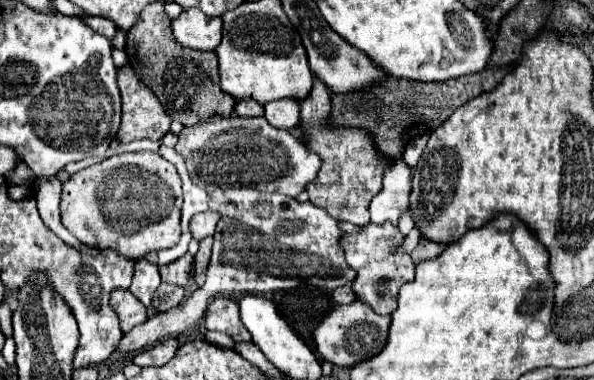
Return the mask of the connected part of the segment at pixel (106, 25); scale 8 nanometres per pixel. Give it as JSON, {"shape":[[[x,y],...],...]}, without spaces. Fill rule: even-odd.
{"shape":[[[90,16],[90,18],[84,18],[86,24],[90,24],[90,28],[94,28],[96,32],[104,34],[106,38],[114,38],[114,32],[116,32],[116,24],[108,18],[98,18],[98,16]]]}

